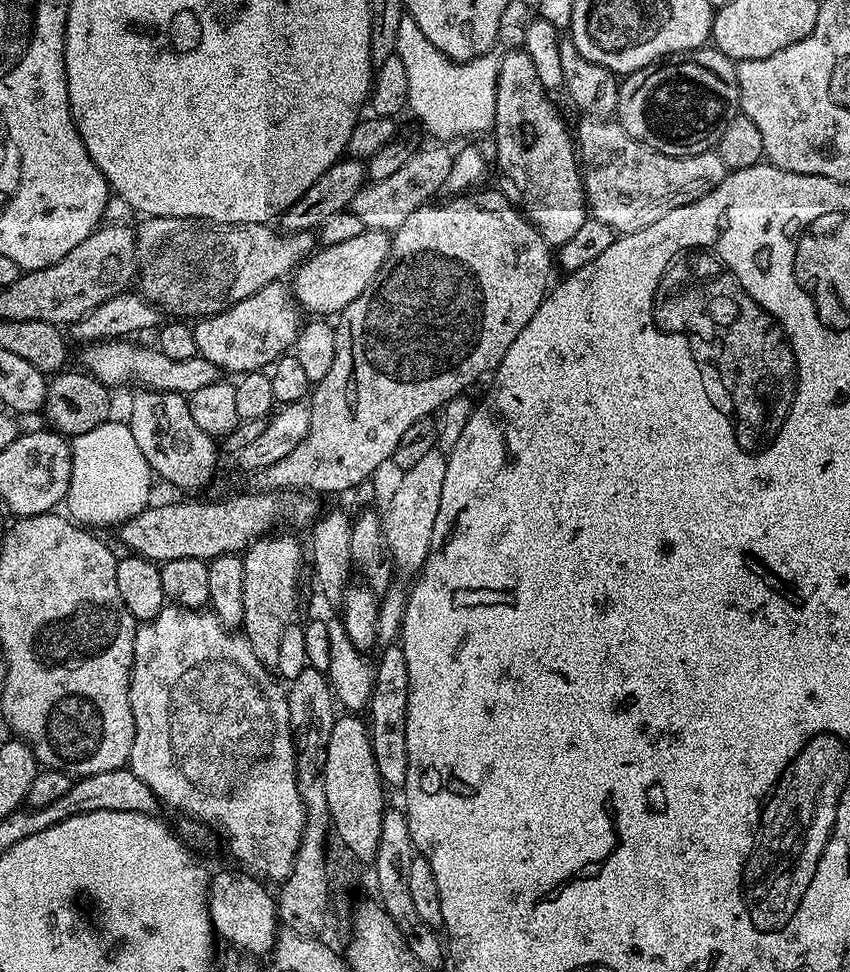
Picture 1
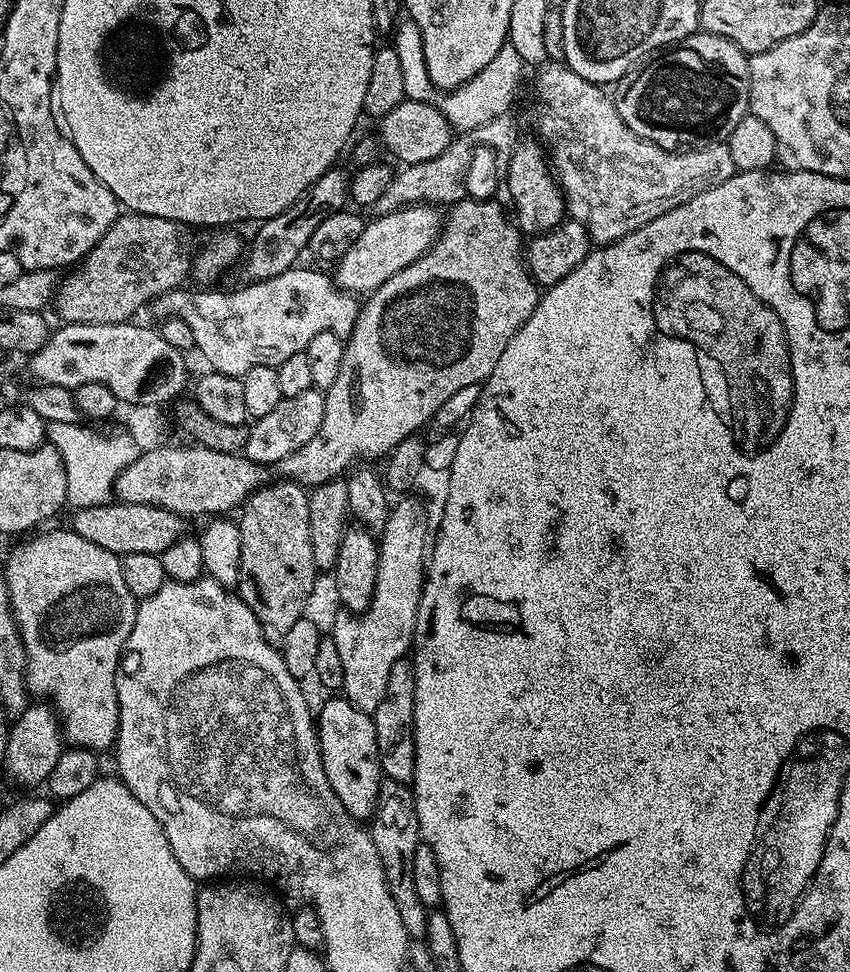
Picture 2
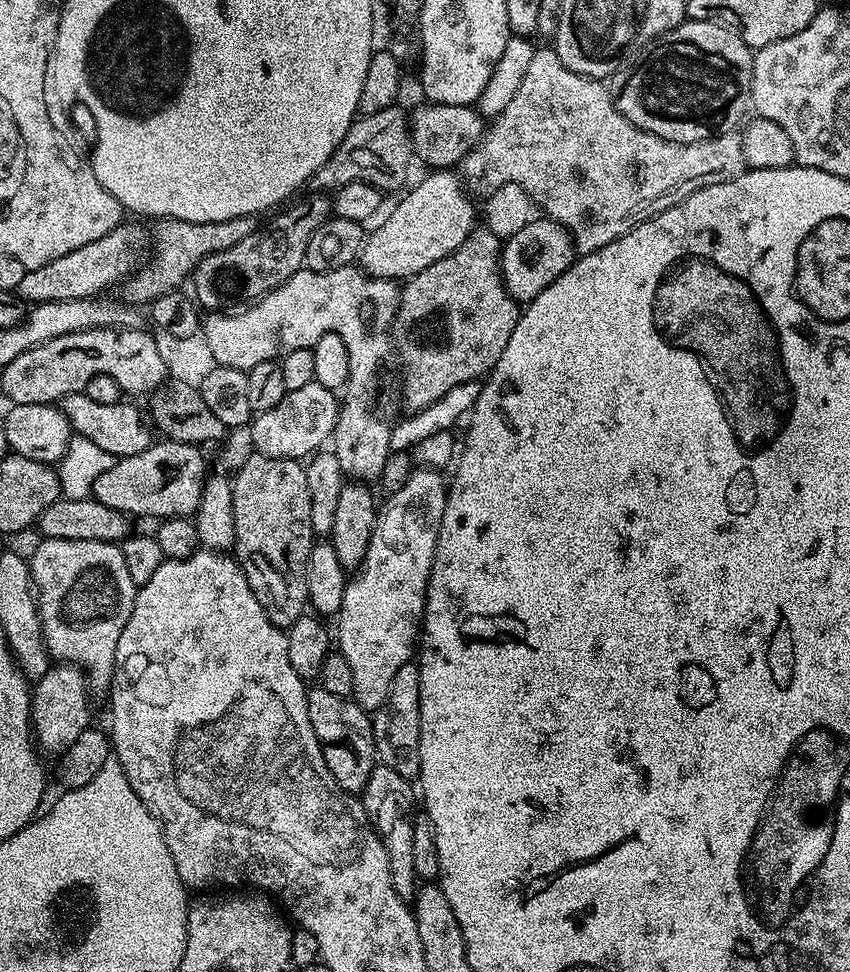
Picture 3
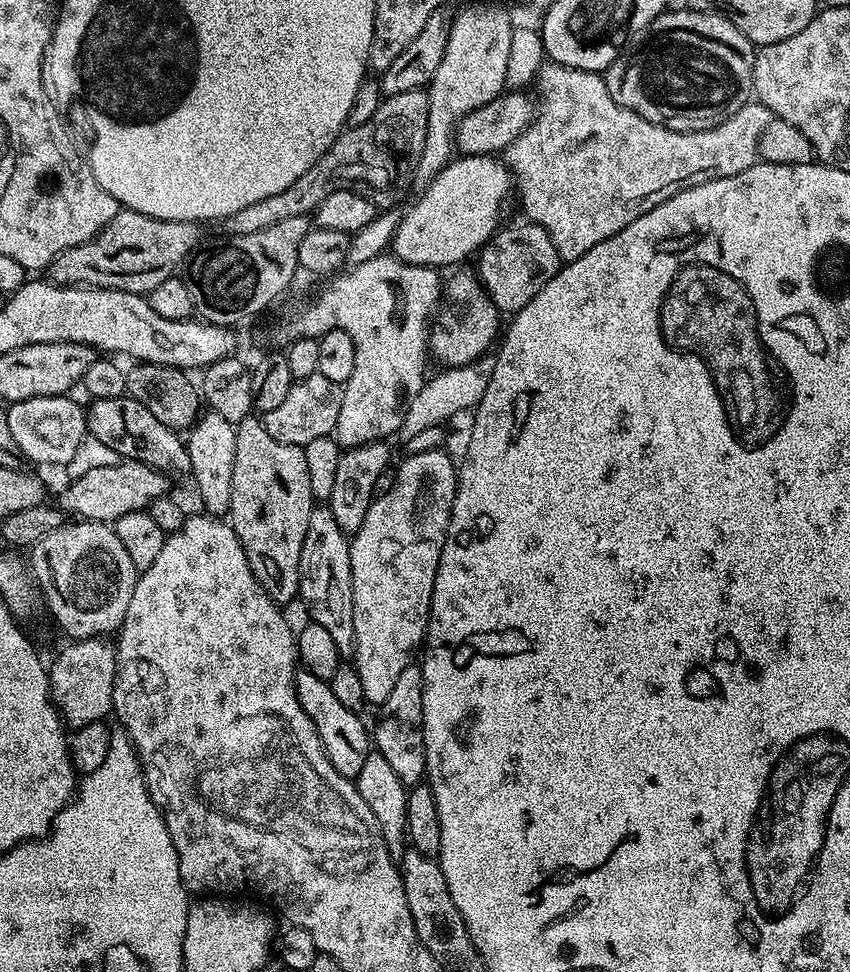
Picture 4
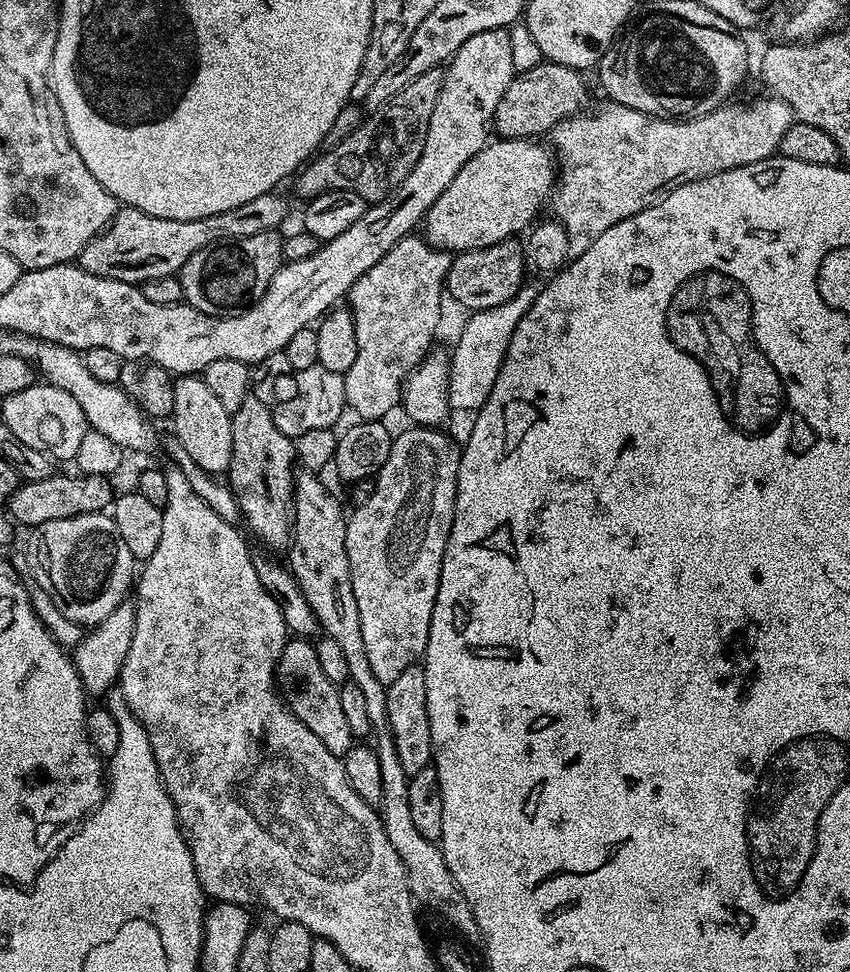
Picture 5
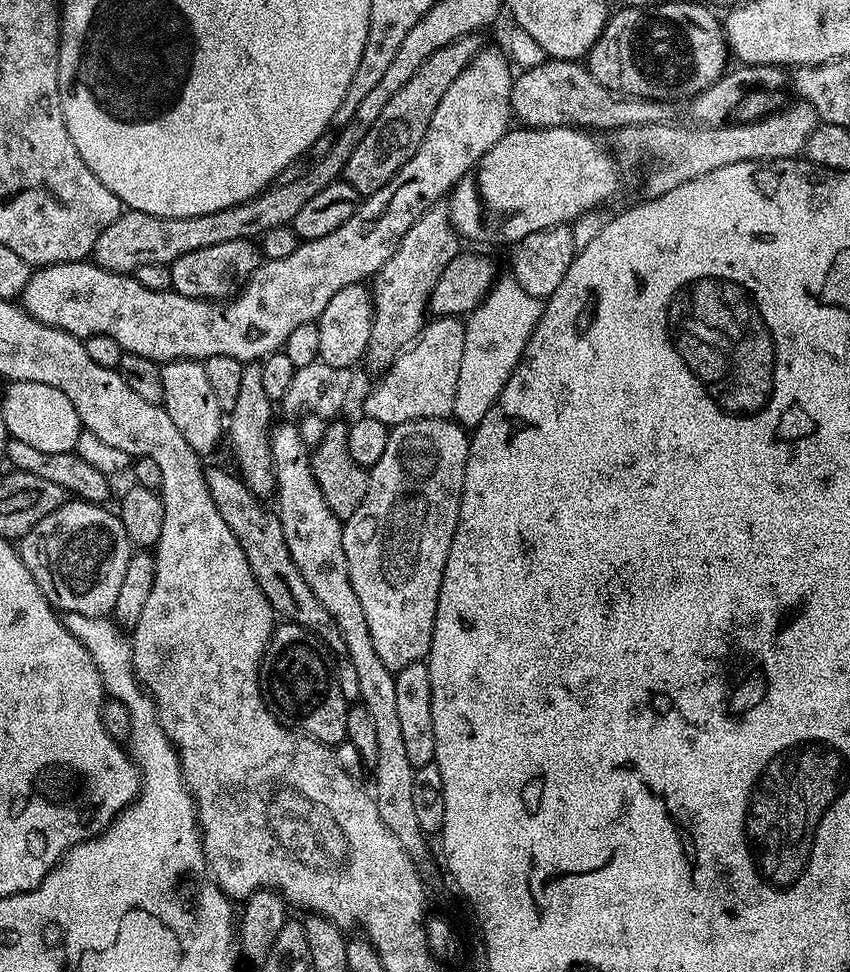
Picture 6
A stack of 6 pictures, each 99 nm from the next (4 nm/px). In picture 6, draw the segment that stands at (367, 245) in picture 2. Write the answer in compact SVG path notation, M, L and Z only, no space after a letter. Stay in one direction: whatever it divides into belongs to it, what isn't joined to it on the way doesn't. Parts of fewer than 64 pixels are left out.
M516 126L508 131L482 158L477 162L474 171L467 172L459 180L456 187L450 193L450 215L452 224L456 231L460 233L465 241L468 240L497 240L500 244L513 246L520 240L526 238L528 234L534 234L535 231L546 230L556 227L559 224L571 225L579 216L586 215L587 212L597 211L607 200L612 200L616 196L616 191L620 188L620 168L616 165L614 157L608 153L608 148L599 140L599 135L582 128L530 128L527 126Z

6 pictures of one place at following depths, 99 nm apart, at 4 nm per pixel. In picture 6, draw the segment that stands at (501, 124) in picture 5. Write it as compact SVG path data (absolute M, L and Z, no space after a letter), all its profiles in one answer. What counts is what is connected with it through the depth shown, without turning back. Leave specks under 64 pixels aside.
M545 58L538 66L523 69L523 71L521 71L512 82L512 111L515 119L519 121L521 125L530 128L582 128L585 130L612 128L611 130L619 130L622 128L637 128L638 126L646 126L647 124L667 124L677 119L676 108L677 105L675 103L667 100L651 100L650 98L635 96L634 94L622 94L618 90L610 90L606 86L602 86L602 82L598 82L598 78L594 78L594 74L590 74L590 70L583 63L574 60L554 60L551 58Z

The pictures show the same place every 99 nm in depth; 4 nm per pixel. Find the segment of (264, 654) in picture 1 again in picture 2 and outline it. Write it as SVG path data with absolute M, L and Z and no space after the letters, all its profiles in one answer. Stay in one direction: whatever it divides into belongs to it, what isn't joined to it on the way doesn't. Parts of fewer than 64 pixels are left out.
M277 479L275 482L266 484L259 488L256 493L244 501L238 512L238 523L240 525L240 537L242 538L242 554L240 555L240 583L238 585L238 595L240 599L246 602L246 606L250 606L250 610L254 610L254 618L258 618L258 622L262 628L264 638L272 644L283 645L286 633L294 627L294 622L298 622L304 615L304 607L306 606L306 598L310 595L311 587L318 575L318 569L314 562L313 551L310 544L310 521L308 495L303 487L299 484L293 484L291 480Z

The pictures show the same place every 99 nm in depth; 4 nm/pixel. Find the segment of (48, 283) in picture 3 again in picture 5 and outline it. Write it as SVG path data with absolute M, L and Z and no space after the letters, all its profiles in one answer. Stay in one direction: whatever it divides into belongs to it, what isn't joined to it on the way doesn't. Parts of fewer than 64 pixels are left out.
M276 190L258 194L258 198L242 202L242 206L234 206L234 210L222 210L222 214L189 220L158 218L137 208L121 207L112 223L80 252L78 263L82 270L98 274L98 278L110 278L137 286L154 278L177 275L186 258L198 254L198 250L211 248L223 240L241 240L250 238L250 234L276 232L279 224L288 216L288 200L280 194Z

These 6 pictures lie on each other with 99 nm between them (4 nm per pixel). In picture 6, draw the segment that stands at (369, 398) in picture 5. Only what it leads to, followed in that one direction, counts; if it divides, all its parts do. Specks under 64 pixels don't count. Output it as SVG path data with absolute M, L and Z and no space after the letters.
M447 203L435 204L433 208L426 210L426 214L422 218L418 218L418 222L414 222L414 226L410 226L410 230L406 230L400 248L390 258L390 262L386 262L376 273L374 283L370 288L372 293L372 333L368 343L367 359L373 360L379 367L378 369L386 369L392 360L412 344L421 333L421 329L426 324L428 299L434 290L434 282L438 282L438 278L442 278L442 270L446 270L446 266L450 266L452 259L459 256L461 251L462 237L452 224Z

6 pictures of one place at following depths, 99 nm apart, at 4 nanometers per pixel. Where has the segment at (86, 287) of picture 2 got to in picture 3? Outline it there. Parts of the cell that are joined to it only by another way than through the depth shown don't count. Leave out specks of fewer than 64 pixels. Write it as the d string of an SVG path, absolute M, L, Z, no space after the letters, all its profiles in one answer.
M239 216L226 222L186 222L164 218L157 224L160 225L156 229L153 227L150 232L151 243L156 243L156 249L153 247L150 252L150 262L138 267L119 285L119 299L129 306L148 306L162 294L177 291L183 285L180 283L183 280L185 283L195 272L202 258L215 252L230 250L230 246L238 246L238 242L250 238L250 234L258 231L258 220L255 216Z

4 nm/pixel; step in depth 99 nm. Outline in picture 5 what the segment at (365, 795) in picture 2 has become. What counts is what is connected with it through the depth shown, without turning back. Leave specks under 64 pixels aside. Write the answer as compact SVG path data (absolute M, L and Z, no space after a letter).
M292 638L285 644L276 663L276 690L280 693L284 705L289 708L309 730L318 734L318 738L335 756L343 758L352 747L354 737L350 722L342 710L342 698L339 687L326 678L322 666L318 666L318 654L315 643L308 638Z

